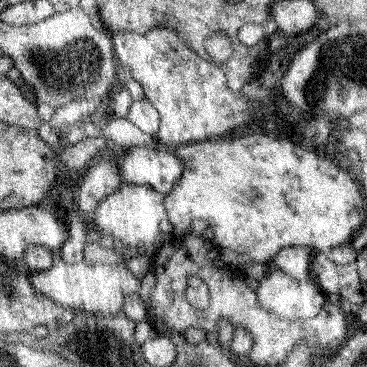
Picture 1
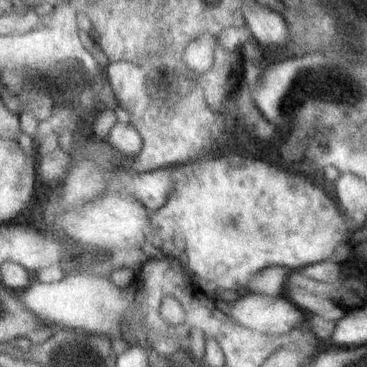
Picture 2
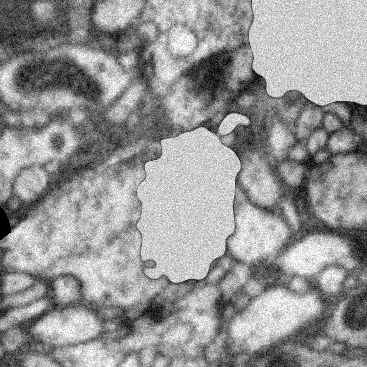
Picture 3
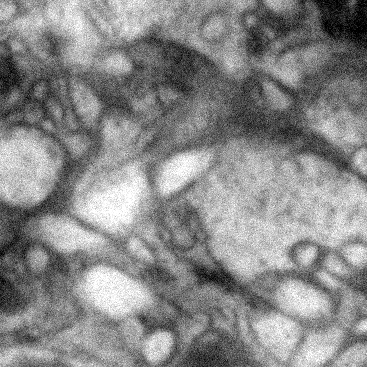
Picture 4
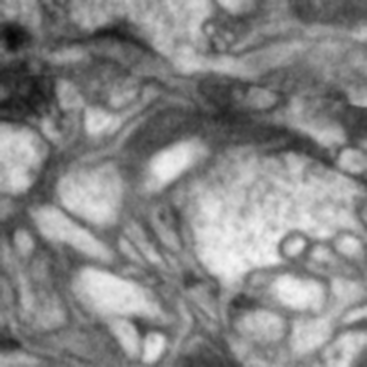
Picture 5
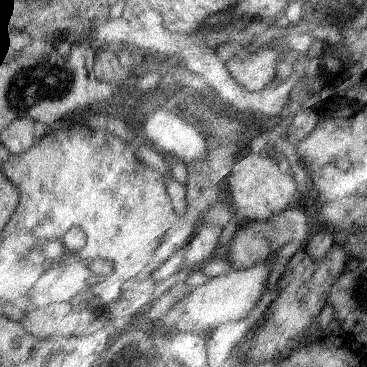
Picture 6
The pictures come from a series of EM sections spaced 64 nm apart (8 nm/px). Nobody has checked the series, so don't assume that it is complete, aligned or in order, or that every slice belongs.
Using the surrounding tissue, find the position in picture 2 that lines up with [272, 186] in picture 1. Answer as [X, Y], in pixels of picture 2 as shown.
[245, 212]

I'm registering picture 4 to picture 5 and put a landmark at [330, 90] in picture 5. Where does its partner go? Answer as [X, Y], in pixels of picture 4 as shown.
[362, 100]

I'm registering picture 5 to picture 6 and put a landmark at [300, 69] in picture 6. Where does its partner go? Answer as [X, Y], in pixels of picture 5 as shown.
[76, 88]

